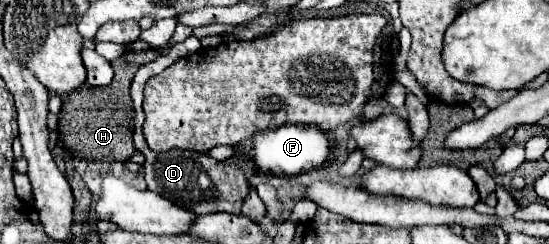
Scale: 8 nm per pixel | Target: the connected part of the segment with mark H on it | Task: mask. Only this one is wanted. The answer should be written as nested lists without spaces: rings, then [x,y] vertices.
[[[146,50],[142,54],[126,52],[110,62],[114,68],[114,80],[108,86],[94,88],[84,84],[64,98],[58,114],[58,134],[70,154],[86,162],[126,162],[136,152],[132,142],[134,110],[130,98],[130,84],[136,70],[152,62],[156,56],[158,54],[152,50]]]

